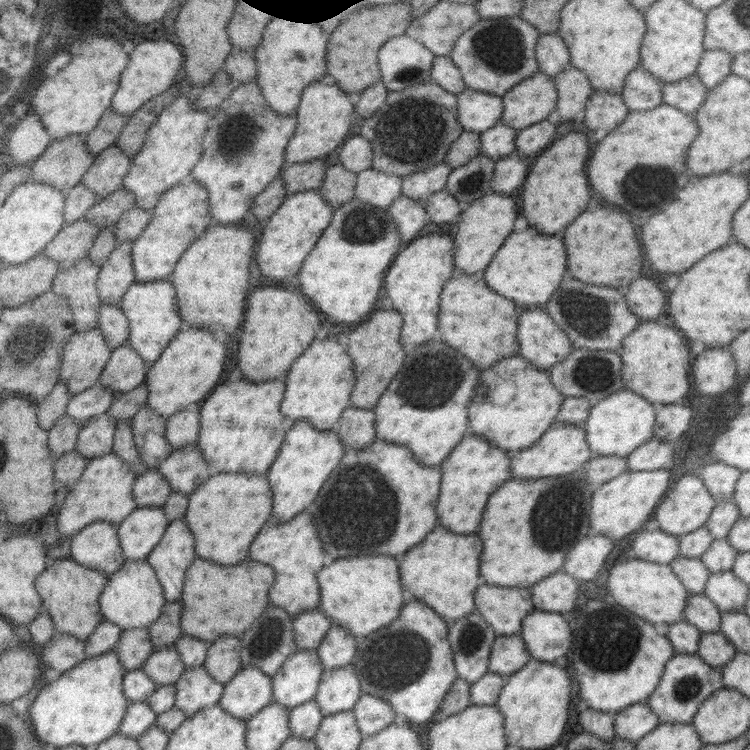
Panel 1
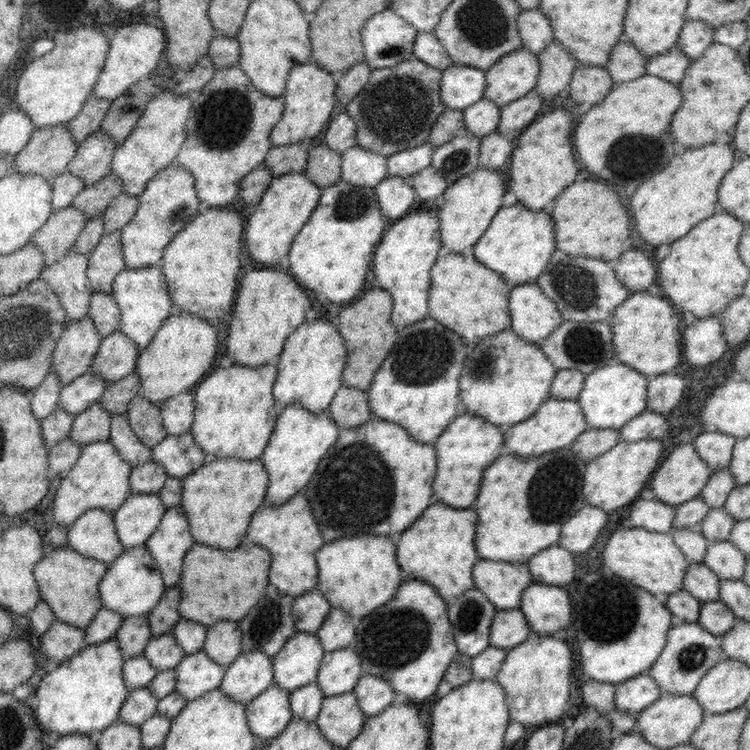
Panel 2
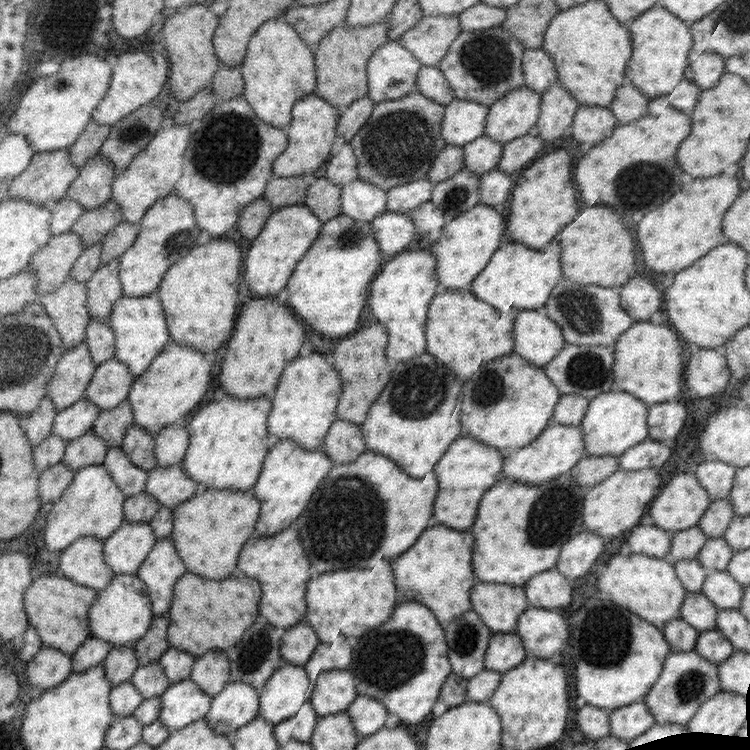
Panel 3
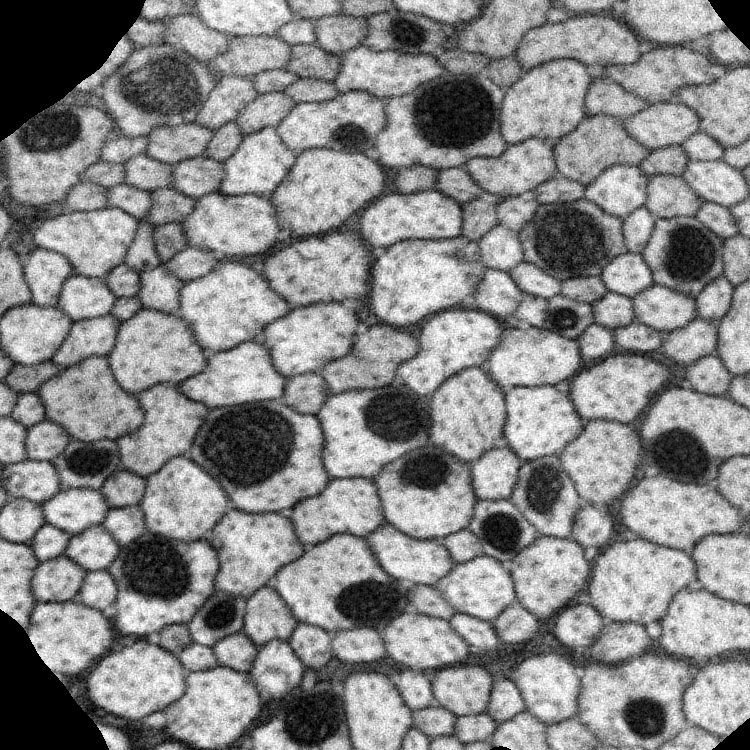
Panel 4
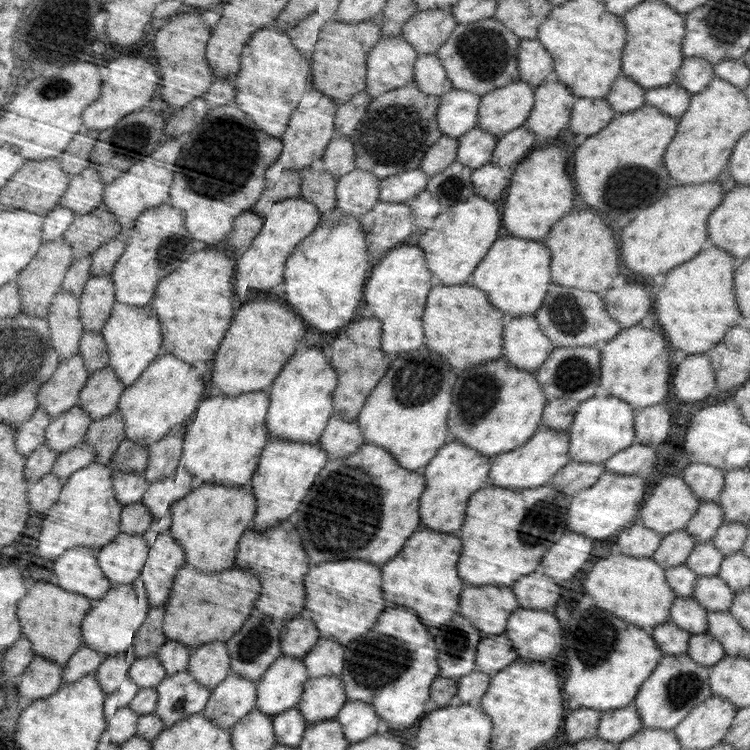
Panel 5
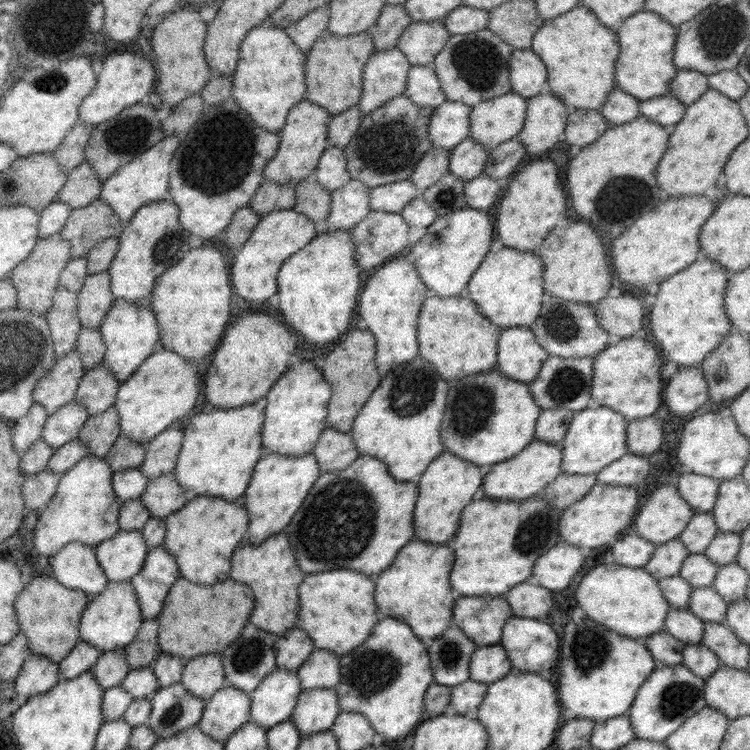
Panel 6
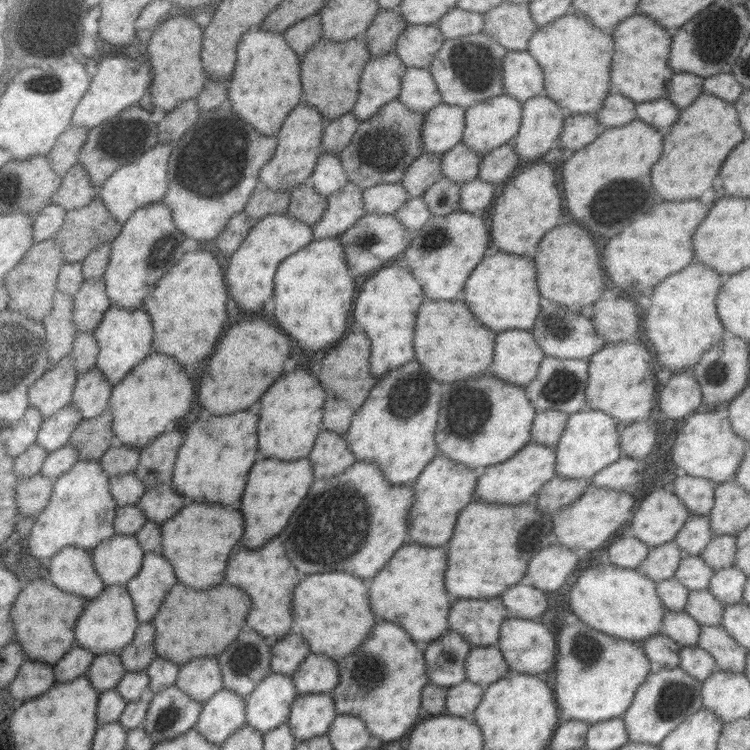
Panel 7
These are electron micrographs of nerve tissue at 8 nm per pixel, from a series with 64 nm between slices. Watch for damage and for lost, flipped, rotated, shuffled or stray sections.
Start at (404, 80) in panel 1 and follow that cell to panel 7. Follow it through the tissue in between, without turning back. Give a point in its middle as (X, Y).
(380, 80)

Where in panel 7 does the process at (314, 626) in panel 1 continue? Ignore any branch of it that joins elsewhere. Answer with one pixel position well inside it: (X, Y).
(286, 654)

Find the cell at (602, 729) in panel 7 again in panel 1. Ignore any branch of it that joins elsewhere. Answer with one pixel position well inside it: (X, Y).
(631, 724)

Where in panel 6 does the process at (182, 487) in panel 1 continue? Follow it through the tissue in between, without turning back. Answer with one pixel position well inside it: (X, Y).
(161, 497)

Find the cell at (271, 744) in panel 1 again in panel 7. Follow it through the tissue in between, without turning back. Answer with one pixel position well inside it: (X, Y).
(244, 749)

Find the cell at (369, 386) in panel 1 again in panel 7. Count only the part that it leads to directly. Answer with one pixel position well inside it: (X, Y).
(345, 375)

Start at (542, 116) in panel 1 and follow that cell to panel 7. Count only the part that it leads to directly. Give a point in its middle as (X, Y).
(490, 124)

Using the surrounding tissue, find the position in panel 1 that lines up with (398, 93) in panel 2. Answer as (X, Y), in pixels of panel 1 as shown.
(409, 118)

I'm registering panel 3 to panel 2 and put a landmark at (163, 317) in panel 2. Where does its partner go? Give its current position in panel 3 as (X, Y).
(164, 342)

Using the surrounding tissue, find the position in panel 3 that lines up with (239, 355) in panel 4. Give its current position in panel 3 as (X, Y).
(268, 473)

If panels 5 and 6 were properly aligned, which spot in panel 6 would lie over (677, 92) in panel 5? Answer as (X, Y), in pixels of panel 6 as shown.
(675, 100)

